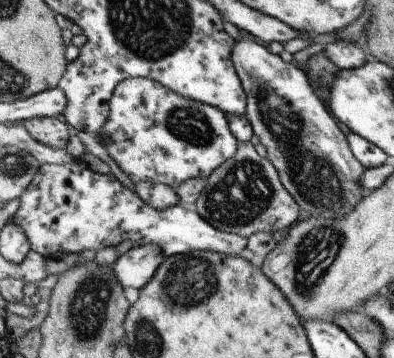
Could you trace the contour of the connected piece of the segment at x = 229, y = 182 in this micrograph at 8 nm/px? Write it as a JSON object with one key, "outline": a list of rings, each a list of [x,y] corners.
{"outline":[[[241,141],[236,156],[225,161],[208,179],[203,193],[197,199],[196,212],[215,229],[245,238],[255,235],[257,231],[279,236],[299,217],[299,207],[281,185],[273,165],[267,158],[257,155],[257,149],[251,141]]]}

